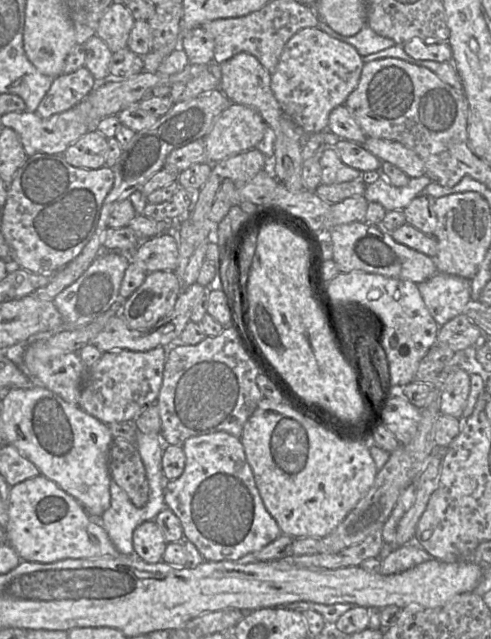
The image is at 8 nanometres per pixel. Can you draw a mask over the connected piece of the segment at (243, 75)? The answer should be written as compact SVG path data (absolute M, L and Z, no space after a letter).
M239 53L218 65L220 70L219 88L231 103L253 108L271 127L276 135L274 154L267 160L264 171L272 174L289 191L303 190L301 179L301 150L306 138L303 130L296 126L281 110L270 88L271 74L252 55Z

